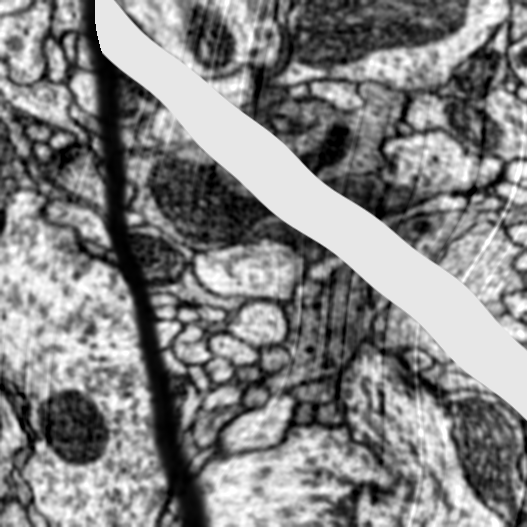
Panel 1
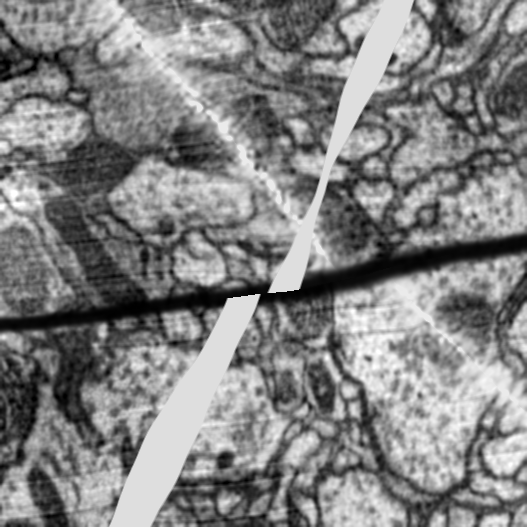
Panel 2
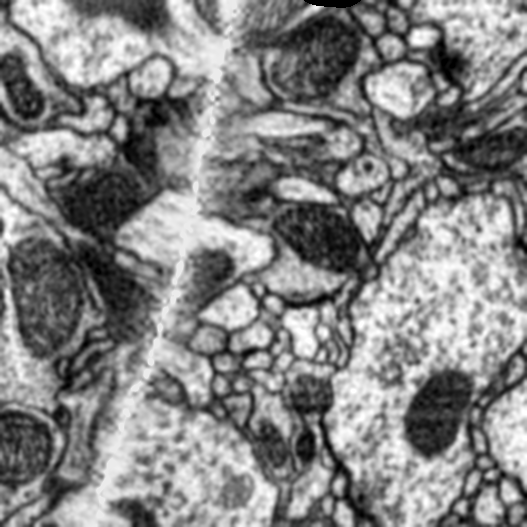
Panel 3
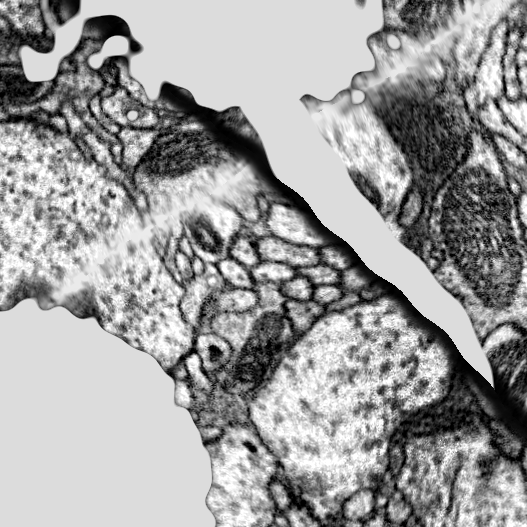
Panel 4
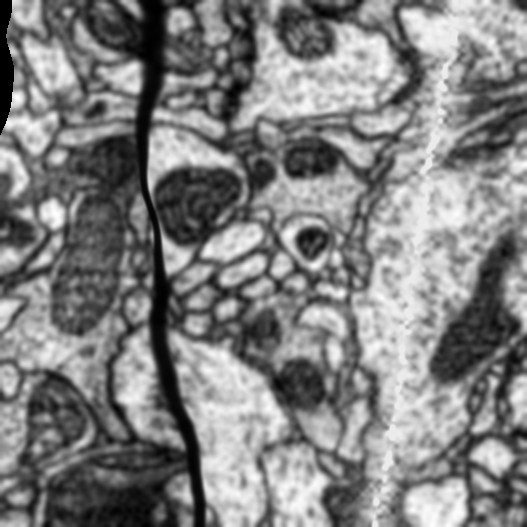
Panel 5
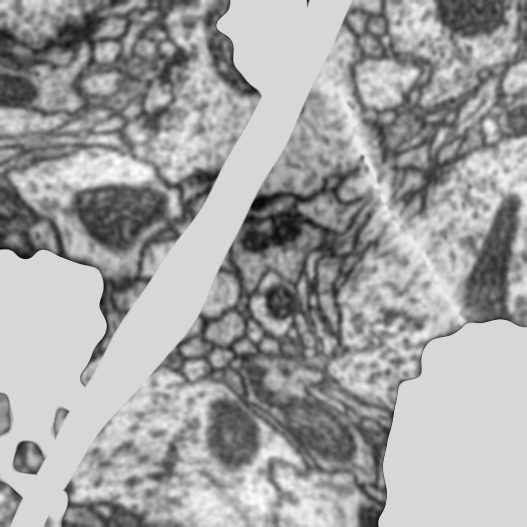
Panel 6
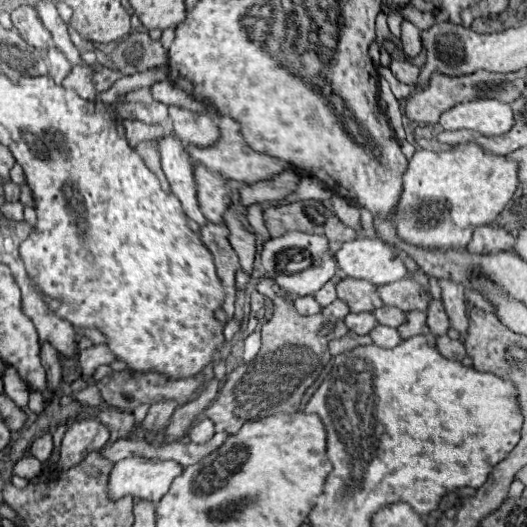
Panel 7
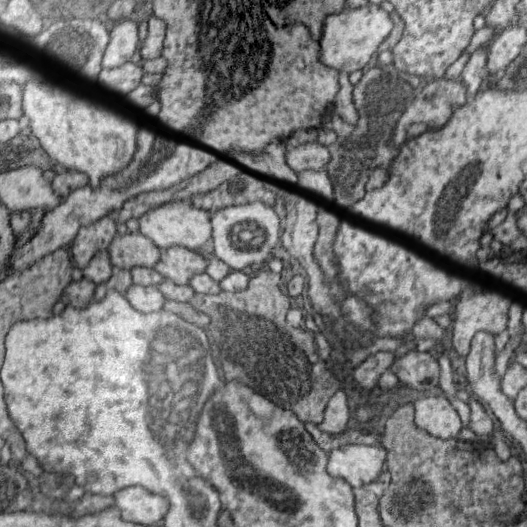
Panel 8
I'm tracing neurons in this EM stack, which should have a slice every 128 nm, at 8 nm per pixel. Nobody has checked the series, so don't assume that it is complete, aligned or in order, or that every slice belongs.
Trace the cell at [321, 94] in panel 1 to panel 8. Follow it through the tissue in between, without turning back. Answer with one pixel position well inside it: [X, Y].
[124, 37]

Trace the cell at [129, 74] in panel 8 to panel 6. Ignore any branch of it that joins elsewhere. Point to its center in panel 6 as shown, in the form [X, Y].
[104, 84]

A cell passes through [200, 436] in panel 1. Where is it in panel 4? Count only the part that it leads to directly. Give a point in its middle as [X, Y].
[303, 312]

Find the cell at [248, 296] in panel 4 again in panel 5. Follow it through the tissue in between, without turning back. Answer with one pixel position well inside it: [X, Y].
[320, 314]

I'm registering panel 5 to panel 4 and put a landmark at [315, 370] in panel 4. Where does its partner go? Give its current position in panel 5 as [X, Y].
[233, 396]

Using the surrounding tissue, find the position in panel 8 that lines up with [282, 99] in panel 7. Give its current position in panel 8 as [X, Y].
[248, 121]

